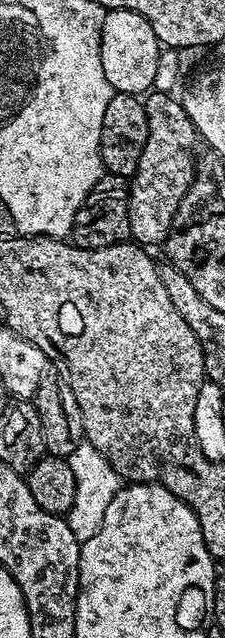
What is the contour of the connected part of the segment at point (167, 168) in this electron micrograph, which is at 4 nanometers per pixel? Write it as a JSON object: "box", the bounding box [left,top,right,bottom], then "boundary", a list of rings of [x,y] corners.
{"box":[127,92,199,247],"boundary":[[[150,92],[144,98],[145,110],[147,111],[147,143],[143,143],[143,155],[139,155],[139,167],[135,171],[135,175],[128,182],[127,188],[129,191],[129,235],[136,244],[142,247],[150,247],[149,245],[160,246],[168,237],[170,229],[173,227],[173,220],[179,211],[179,203],[183,203],[183,195],[187,195],[187,187],[191,187],[193,182],[193,162],[195,160],[195,148],[193,144],[198,144],[199,138],[196,129],[194,129],[191,119],[187,115],[187,111],[182,107],[180,100],[173,93],[158,93]]]}

